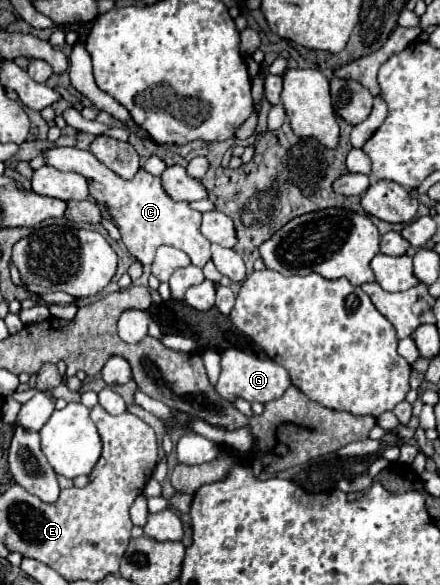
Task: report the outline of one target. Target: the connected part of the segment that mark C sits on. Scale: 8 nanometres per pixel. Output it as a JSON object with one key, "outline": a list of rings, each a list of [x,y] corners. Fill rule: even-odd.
{"outline":[[[78,147],[48,149],[44,151],[44,157],[46,163],[56,167],[58,171],[74,171],[88,179],[90,195],[98,205],[106,207],[108,215],[120,231],[121,241],[130,251],[130,255],[138,259],[142,265],[152,263],[154,251],[160,245],[182,249],[196,267],[204,267],[210,261],[210,241],[200,233],[202,213],[194,211],[188,203],[176,203],[174,199],[170,199],[168,193],[162,189],[160,177],[154,177],[140,169],[132,179],[124,181],[102,161],[98,161],[90,151],[82,151]]]}

